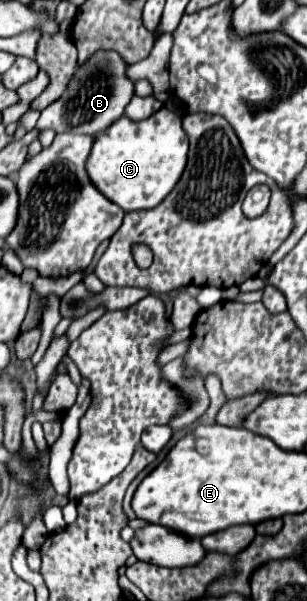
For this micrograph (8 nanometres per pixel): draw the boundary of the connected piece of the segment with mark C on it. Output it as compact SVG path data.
M162 106L146 120L132 122L128 116L120 116L104 132L94 136L90 156L86 160L86 172L90 182L124 212L148 210L158 206L180 180L188 154L188 136L182 130L182 118Z

